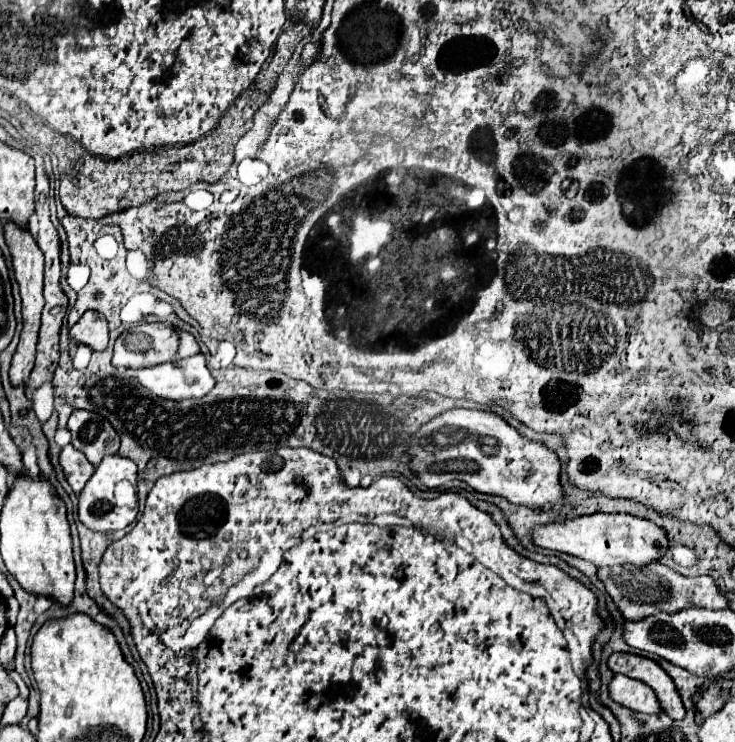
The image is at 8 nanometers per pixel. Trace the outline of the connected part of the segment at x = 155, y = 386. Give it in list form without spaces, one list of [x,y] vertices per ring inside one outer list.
[[[202,353],[188,359],[136,369],[134,377],[148,391],[172,401],[200,399],[214,387],[214,379],[210,377]]]

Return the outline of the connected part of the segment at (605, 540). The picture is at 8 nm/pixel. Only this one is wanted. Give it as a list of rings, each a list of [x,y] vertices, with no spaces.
[[[592,513],[576,519],[566,519],[560,523],[538,525],[532,531],[532,543],[542,549],[560,551],[566,555],[574,555],[594,563],[596,567],[614,567],[614,565],[648,565],[658,561],[670,547],[664,529],[648,519],[640,519],[634,515],[610,515],[610,513]]]

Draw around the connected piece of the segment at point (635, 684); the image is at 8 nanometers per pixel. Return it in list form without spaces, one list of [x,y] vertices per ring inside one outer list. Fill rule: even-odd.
[[[614,675],[608,685],[608,693],[616,703],[628,707],[630,711],[636,713],[660,711],[660,705],[656,705],[656,695],[642,681],[632,681],[630,677],[624,675]]]

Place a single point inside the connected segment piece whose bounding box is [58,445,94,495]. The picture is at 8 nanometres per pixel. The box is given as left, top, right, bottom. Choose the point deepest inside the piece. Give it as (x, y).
(77, 470)

